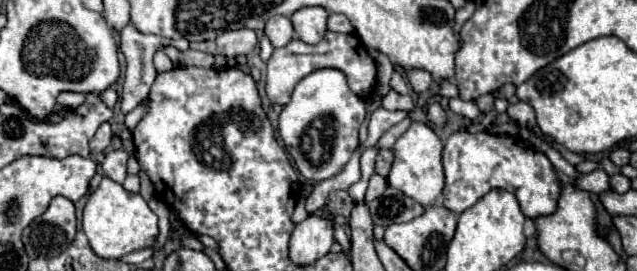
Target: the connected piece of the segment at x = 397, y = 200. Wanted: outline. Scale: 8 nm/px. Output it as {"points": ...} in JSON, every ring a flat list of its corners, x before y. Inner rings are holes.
{"points":[[387,187,383,197,369,203,369,211,373,217,373,223,381,227,389,227,393,223,405,223,413,217,423,213,423,207,409,197,403,197,401,191]]}

